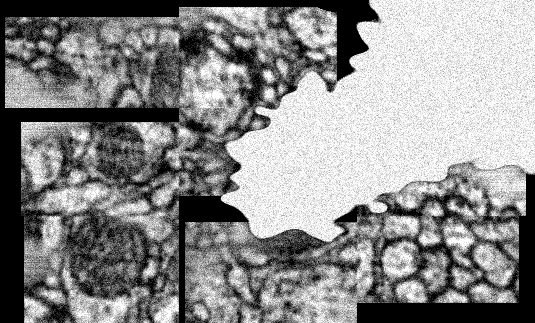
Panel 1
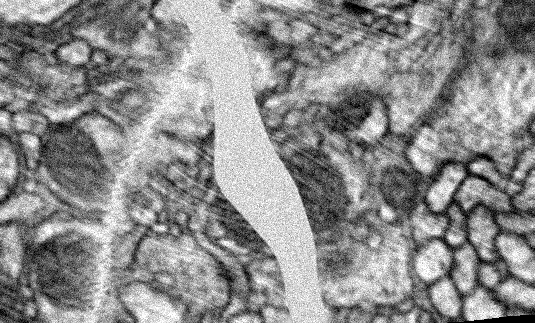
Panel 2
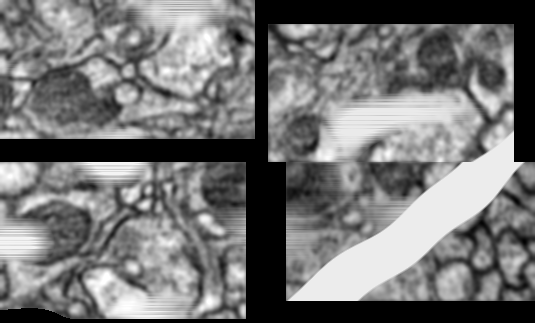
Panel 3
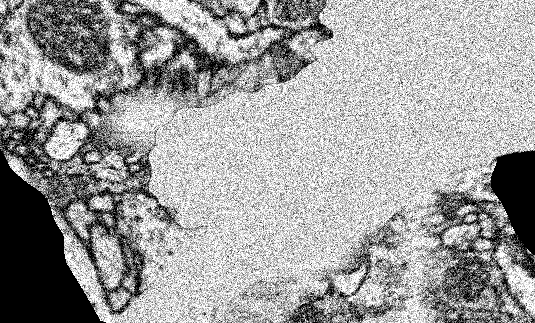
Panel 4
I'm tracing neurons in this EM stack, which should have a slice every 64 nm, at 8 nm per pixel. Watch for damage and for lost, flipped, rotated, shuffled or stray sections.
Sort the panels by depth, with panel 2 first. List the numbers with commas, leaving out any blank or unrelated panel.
2, 3, 1, 4

